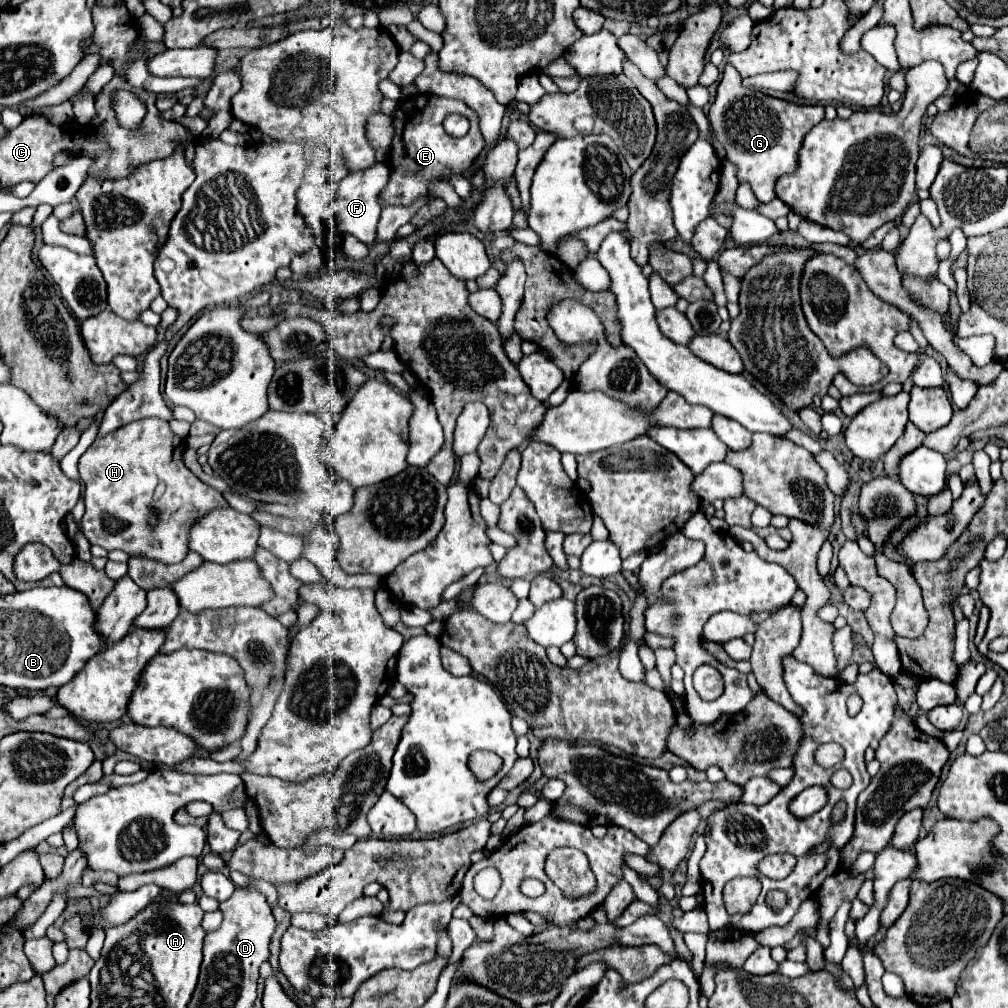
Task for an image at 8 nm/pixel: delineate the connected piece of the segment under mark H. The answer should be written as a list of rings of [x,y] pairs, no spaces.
[[[158,418],[130,422],[126,428],[118,428],[118,432],[110,432],[110,436],[104,436],[102,440],[94,440],[94,444],[82,454],[78,462],[86,488],[86,514],[82,518],[82,530],[90,544],[98,544],[106,550],[124,550],[130,556],[142,556],[164,564],[182,562],[190,552],[190,528],[208,512],[216,508],[228,508],[228,502],[216,488],[204,484],[184,466],[184,450],[184,440],[170,430],[166,420]]]

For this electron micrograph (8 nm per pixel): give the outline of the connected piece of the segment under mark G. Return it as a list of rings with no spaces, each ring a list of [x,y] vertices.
[[[726,64],[708,120],[726,148],[726,158],[738,166],[738,180],[750,182],[752,192],[760,202],[770,202],[776,198],[776,180],[798,168],[798,150],[802,140],[824,120],[824,106],[800,106],[744,88],[736,68]]]

